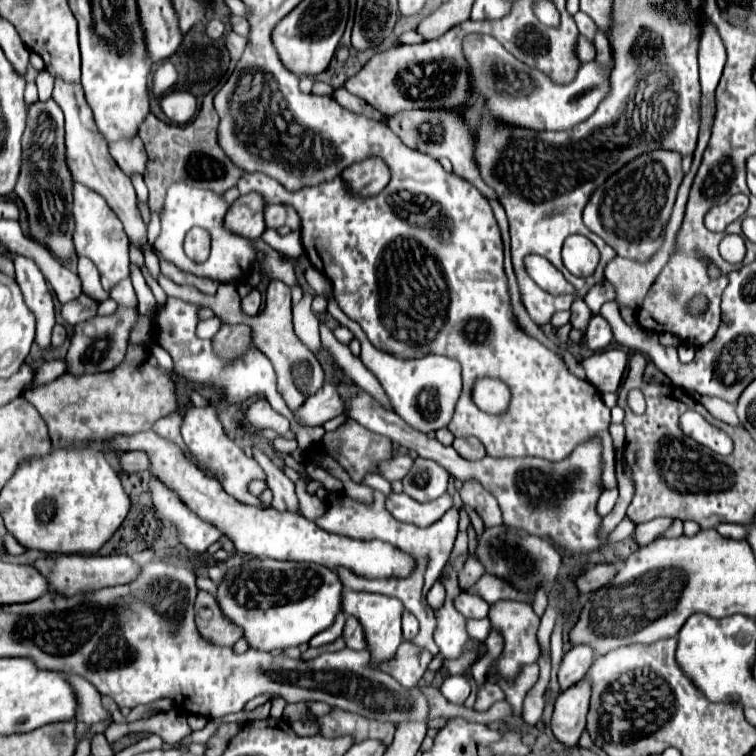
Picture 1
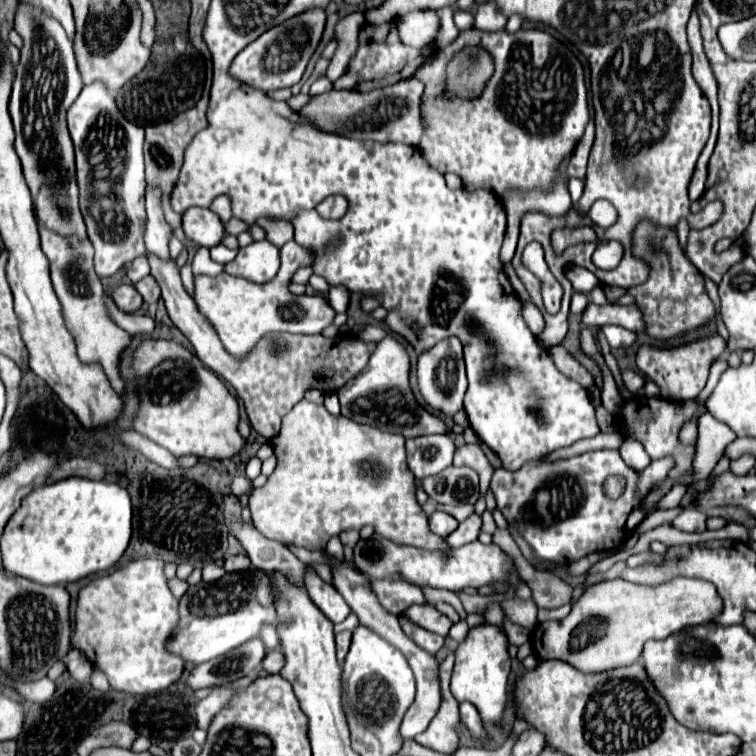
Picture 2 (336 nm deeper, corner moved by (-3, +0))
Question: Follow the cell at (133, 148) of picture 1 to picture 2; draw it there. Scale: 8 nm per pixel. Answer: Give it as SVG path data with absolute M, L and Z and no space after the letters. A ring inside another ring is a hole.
M156 187L146 189L146 249L162 261L170 261L168 243L172 237L172 229L166 223L160 207L160 191Z

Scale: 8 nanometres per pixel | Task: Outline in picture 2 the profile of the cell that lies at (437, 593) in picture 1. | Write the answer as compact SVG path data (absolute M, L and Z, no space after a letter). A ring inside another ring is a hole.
M451 653L439 665L442 705L440 705L434 721L428 725L428 729L416 737L416 741L420 745L447 754L454 753L458 749L459 743L459 738L454 731L456 723L460 723L458 701L452 697L450 691L454 661L455 655Z

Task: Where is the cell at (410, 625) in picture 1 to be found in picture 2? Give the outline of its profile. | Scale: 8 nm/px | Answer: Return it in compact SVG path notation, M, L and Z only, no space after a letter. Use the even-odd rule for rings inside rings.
M414 603L414 605L410 605L408 609L406 609L406 613L404 613L410 621L414 621L416 625L420 625L420 627L424 627L424 629L428 629L428 631L432 631L432 633L438 633L438 635L442 635L442 637L446 637L448 635L448 631L450 631L450 627L452 627L452 621L446 617L446 615L442 615L434 605L418 605L418 603Z

